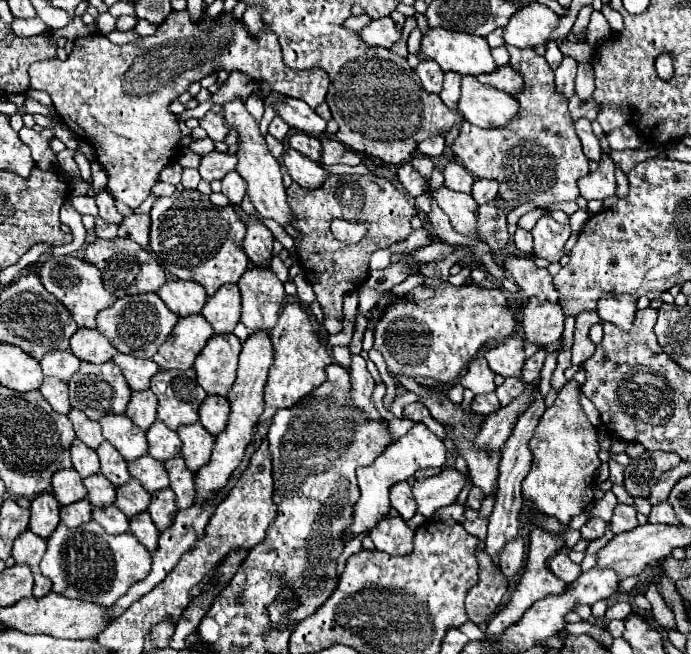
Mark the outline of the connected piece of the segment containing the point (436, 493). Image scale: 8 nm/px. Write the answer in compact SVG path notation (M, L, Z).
M444 468L438 476L434 478L424 478L418 480L412 486L418 512L430 518L438 508L454 504L462 488L470 482L470 476L464 476L456 468Z

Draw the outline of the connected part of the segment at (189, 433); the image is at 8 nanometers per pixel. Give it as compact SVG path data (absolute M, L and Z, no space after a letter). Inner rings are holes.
M184 424L178 428L178 436L184 442L182 458L192 472L198 472L210 460L210 452L214 448L214 436L200 424Z

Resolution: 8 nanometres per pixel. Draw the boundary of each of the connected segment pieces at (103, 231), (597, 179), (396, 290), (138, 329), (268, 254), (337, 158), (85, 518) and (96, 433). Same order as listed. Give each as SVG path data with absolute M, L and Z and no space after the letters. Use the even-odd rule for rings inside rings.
M96 218L96 226L94 226L94 234L96 234L96 238L112 240L112 238L116 238L116 232L118 232L118 226L116 226L116 224L108 224L106 220Z
M604 154L600 160L600 168L580 178L578 186L580 186L580 196L586 200L604 200L612 196L616 192L614 162Z
M421 273L415 275L409 275L406 280L391 289L395 295L406 296L413 288L422 285L425 280L425 276Z
M134 294L116 300L110 308L102 310L96 316L98 330L112 342L112 346L122 354L132 354L136 358L152 358L158 346L166 340L172 328L178 322L178 316L166 308L166 304L158 298L158 294Z
M258 218L248 220L246 226L248 230L244 238L244 252L248 260L252 262L252 266L268 268L272 262L272 232Z
M320 136L320 144L322 144L322 152L320 152L320 162L330 166L330 164L348 164L348 166L358 166L362 162L360 154L354 152L352 148L344 146L342 142L338 142L336 138L328 138L328 136Z
M84 498L84 500L78 500L70 506L62 506L60 518L68 528L78 528L78 526L92 520L92 504Z
M72 408L70 414L68 414L68 418L74 424L78 440L82 440L90 448L98 448L100 446L100 442L104 440L104 436L102 436L102 428L100 428L98 422L90 420L88 416L84 416L78 408Z

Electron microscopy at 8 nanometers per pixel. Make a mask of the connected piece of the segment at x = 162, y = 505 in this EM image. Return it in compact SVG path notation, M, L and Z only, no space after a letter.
M164 488L164 490L158 490L152 494L148 514L152 516L158 530L170 528L176 512L178 512L178 508L176 508L176 500L174 500L174 492L170 488Z

